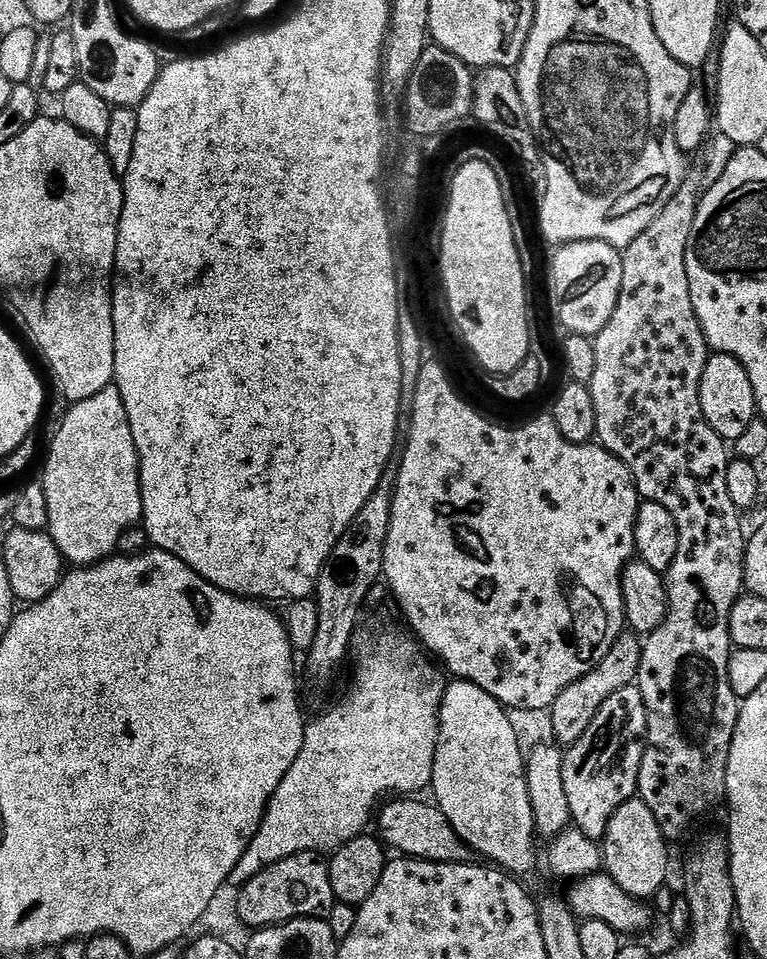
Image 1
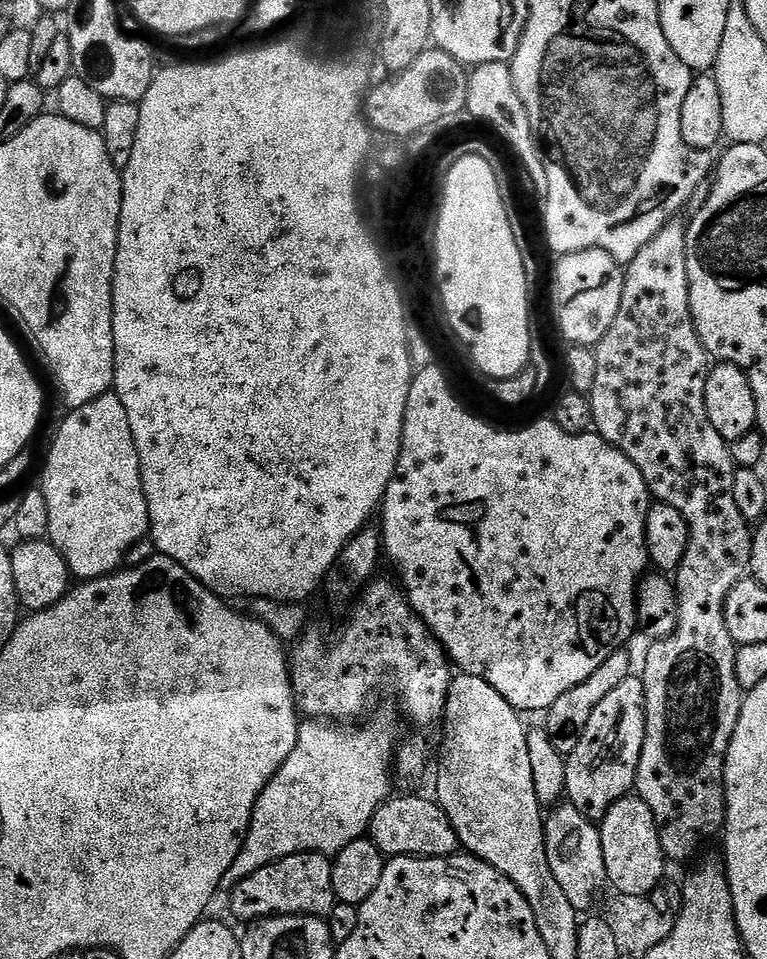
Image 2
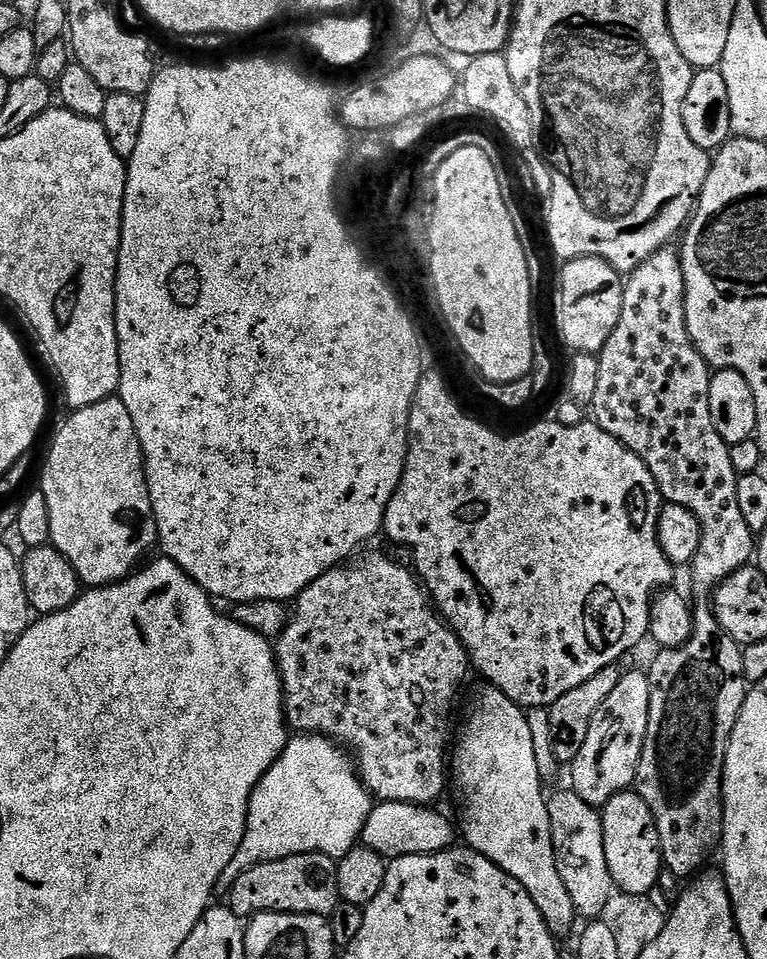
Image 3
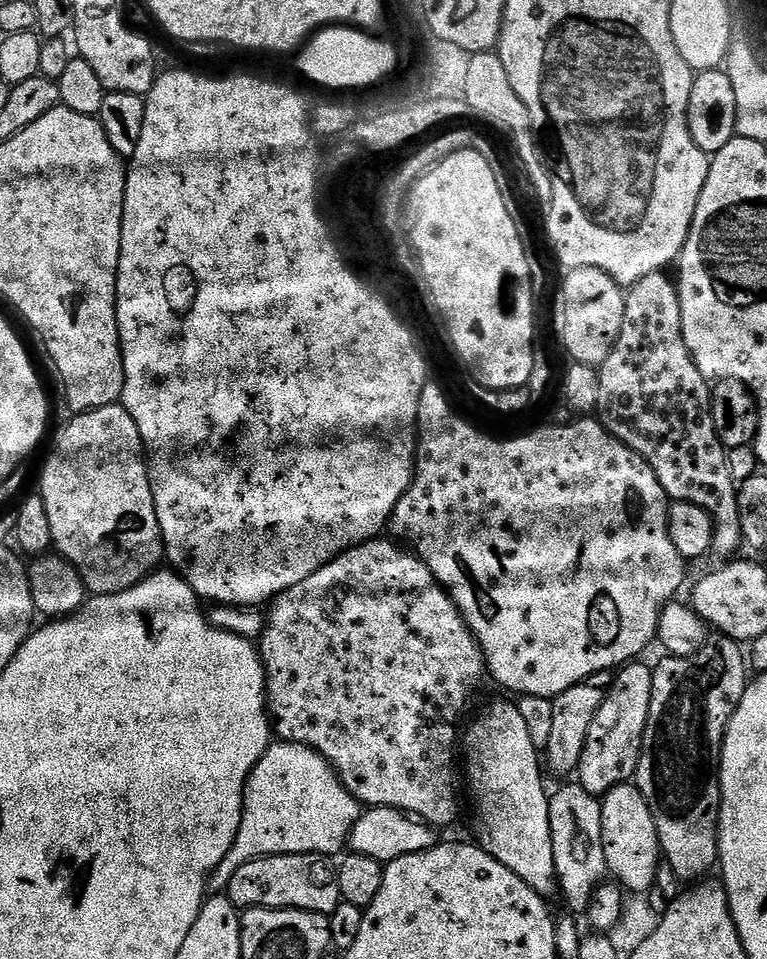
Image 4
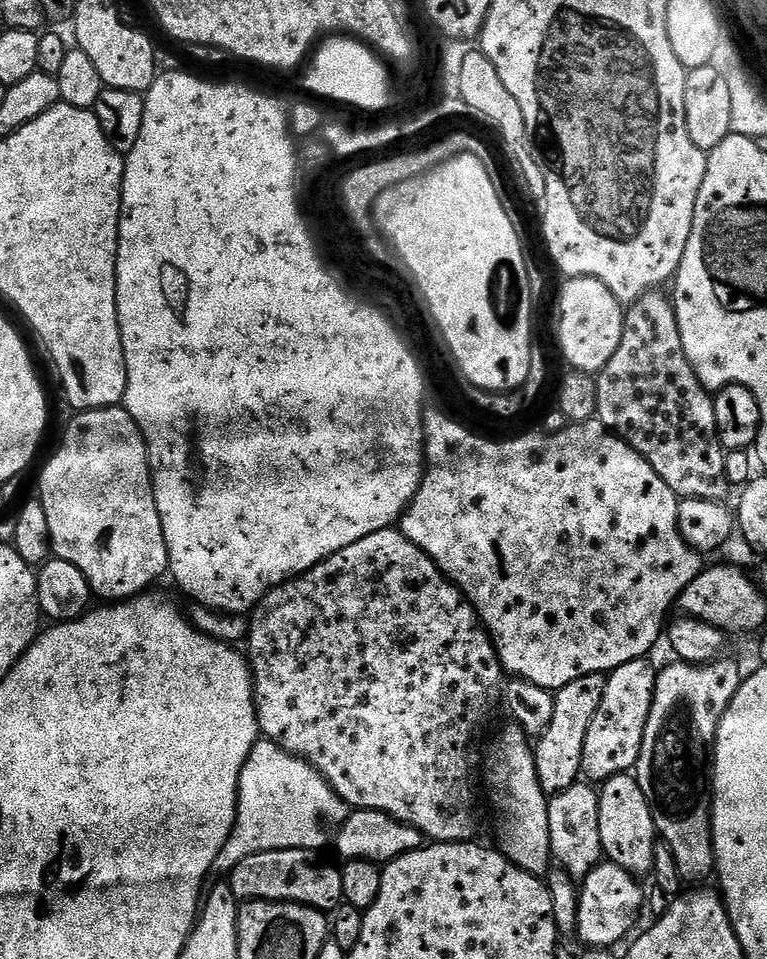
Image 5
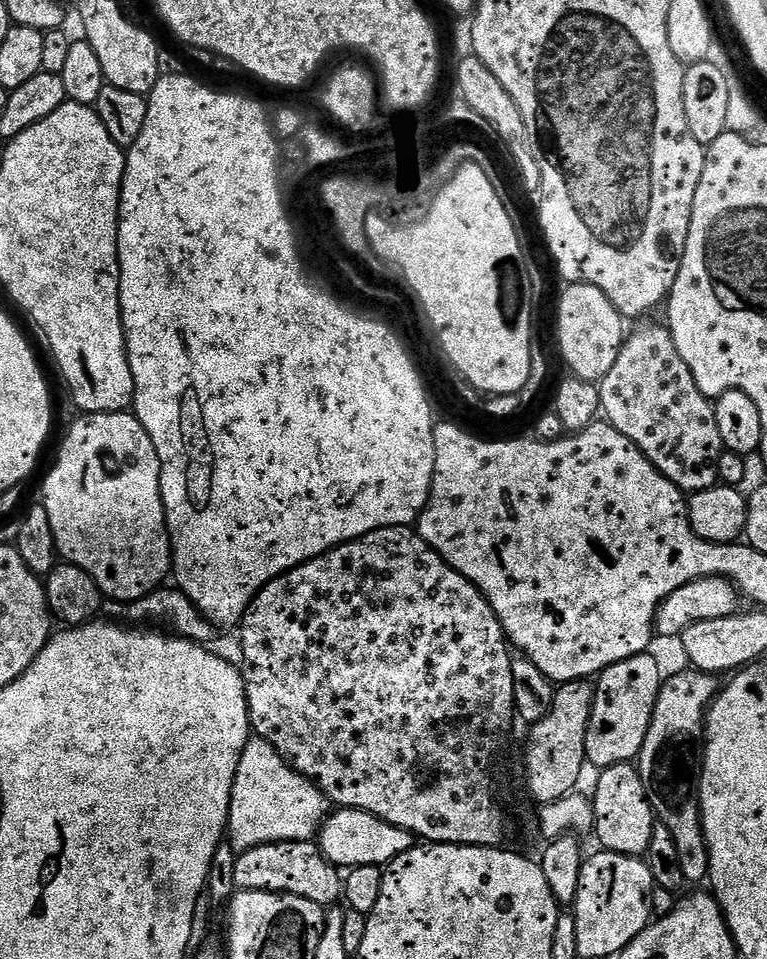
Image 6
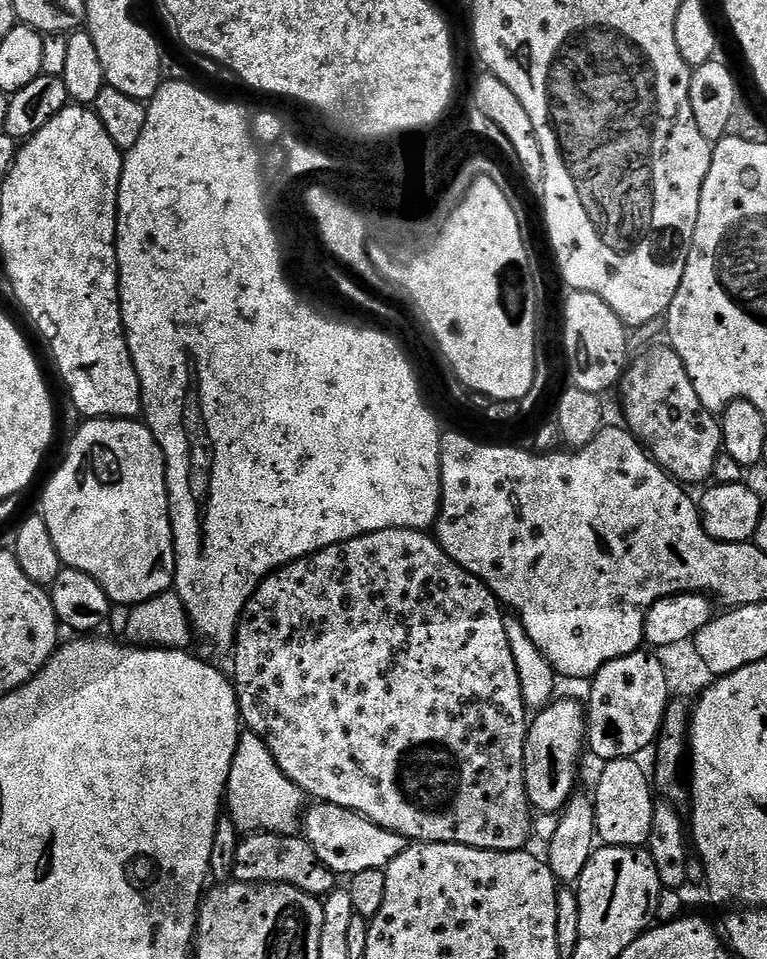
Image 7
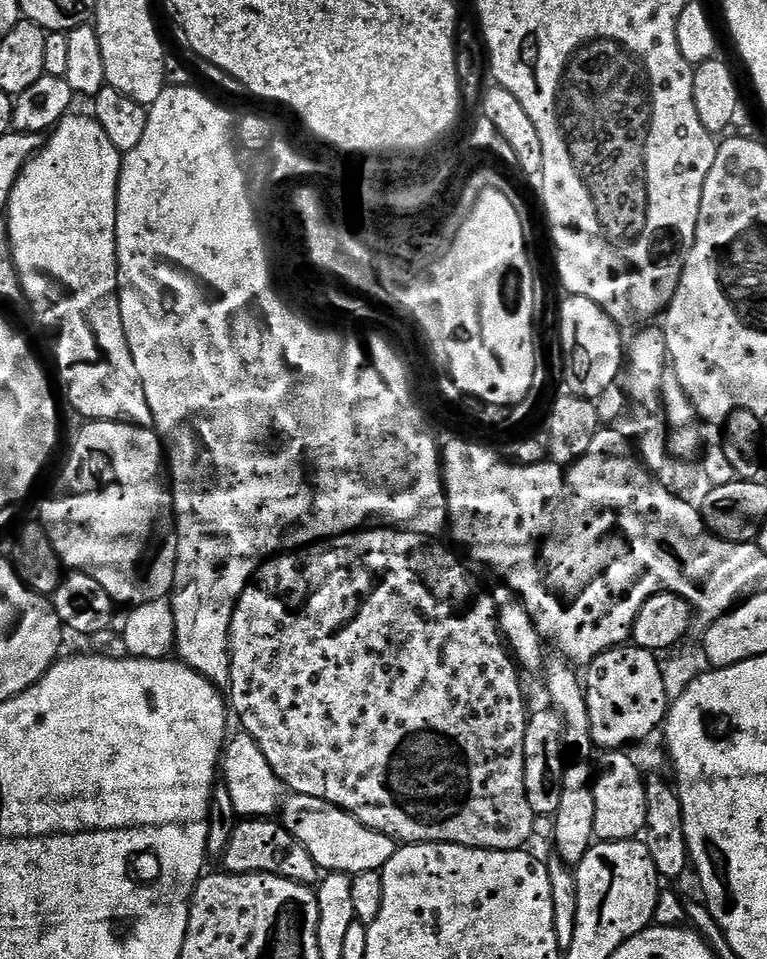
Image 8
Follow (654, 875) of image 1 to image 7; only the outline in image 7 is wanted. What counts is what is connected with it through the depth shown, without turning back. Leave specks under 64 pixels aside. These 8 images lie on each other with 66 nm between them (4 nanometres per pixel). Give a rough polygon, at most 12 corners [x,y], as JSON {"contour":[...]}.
{"contour":[[636,758],[609,760],[596,784],[601,845],[639,848],[657,801]]}

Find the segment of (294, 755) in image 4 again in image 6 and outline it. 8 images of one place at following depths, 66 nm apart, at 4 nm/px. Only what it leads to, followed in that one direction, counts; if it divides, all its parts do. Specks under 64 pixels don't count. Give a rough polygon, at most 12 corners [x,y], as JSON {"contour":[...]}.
{"contour":[[250,738],[226,840],[239,854],[317,839],[330,801]]}

